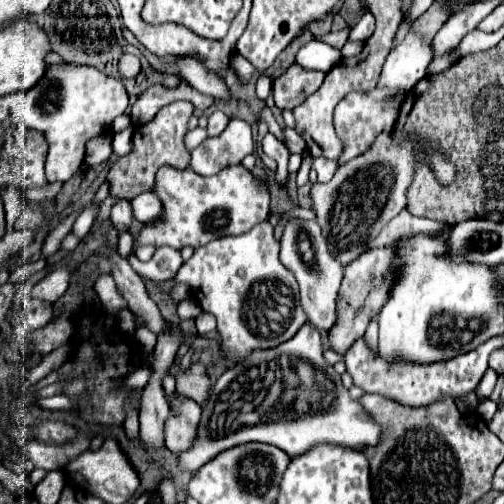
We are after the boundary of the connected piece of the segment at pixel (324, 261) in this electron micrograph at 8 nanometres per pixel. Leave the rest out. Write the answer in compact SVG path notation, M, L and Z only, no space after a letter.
M292 220L286 224L282 234L280 262L296 276L300 284L302 308L308 316L308 322L322 332L330 332L336 324L336 300L344 276L344 266L334 254L330 254L326 238L314 220Z

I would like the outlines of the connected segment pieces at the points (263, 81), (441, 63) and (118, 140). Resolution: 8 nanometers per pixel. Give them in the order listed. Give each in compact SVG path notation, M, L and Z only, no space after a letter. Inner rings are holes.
M260 76L258 84L256 84L256 94L258 94L260 100L266 100L270 96L270 92L272 92L272 84L270 82L272 80L268 76Z
M450 50L448 54L442 54L442 56L436 56L434 60L432 60L432 64L426 68L428 70L428 74L438 74L438 72L442 72L442 70L446 70L450 64L454 64L456 62L456 58L458 58L458 54L456 54L456 50Z
M128 126L126 130L114 134L114 152L118 156L126 156L132 150L132 134L134 134L134 126Z

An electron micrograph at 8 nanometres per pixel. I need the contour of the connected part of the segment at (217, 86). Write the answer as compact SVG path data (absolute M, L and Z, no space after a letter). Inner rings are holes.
M182 60L182 64L178 64L178 68L182 70L184 80L188 84L192 84L194 90L198 90L202 94L210 94L214 98L220 98L222 102L230 100L230 92L220 76L198 68L198 64L194 64L194 60Z

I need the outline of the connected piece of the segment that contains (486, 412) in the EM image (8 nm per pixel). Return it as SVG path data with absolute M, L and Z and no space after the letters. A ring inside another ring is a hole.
M487 399L478 404L477 412L480 416L481 414L483 415L482 418L484 418L486 422L489 422L496 413L497 408L498 404L496 402L491 399Z

